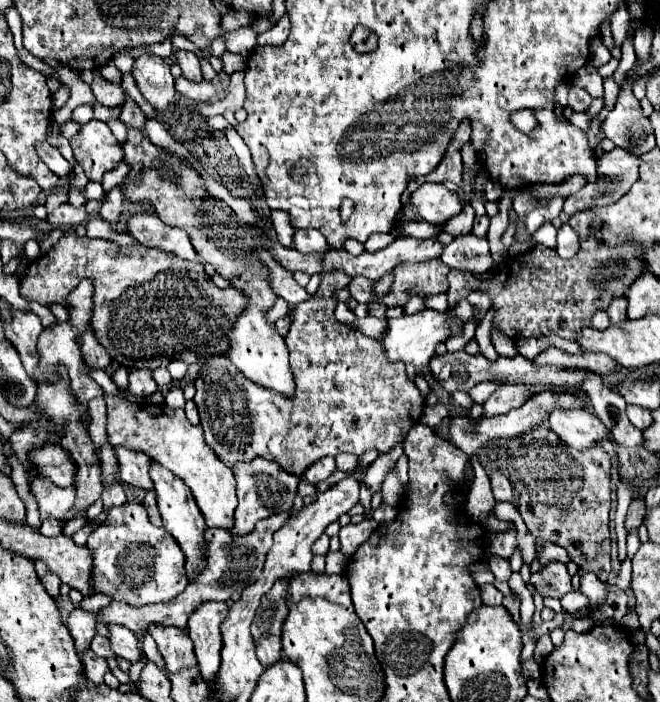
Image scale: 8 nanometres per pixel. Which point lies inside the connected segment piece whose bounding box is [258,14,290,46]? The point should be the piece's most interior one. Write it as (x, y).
(276, 34)

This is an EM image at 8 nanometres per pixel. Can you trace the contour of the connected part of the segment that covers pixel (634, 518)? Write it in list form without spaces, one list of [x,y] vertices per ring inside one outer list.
[[[632,502],[630,508],[628,508],[628,516],[626,516],[626,530],[634,530],[642,524],[642,518],[644,518],[644,502]]]

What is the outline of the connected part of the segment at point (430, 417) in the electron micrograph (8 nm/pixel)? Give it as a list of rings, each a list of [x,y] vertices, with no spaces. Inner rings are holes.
[[[434,404],[434,406],[426,406],[424,408],[424,412],[422,412],[422,416],[420,416],[420,422],[422,424],[426,424],[426,426],[430,426],[430,428],[434,428],[434,426],[438,426],[444,418],[448,416],[448,410],[444,408],[444,404]]]

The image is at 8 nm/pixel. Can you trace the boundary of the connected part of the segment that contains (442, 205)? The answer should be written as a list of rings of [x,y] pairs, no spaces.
[[[424,184],[412,192],[410,204],[410,210],[400,210],[400,224],[414,220],[416,214],[430,224],[444,224],[462,212],[458,194],[447,190],[443,184]]]

